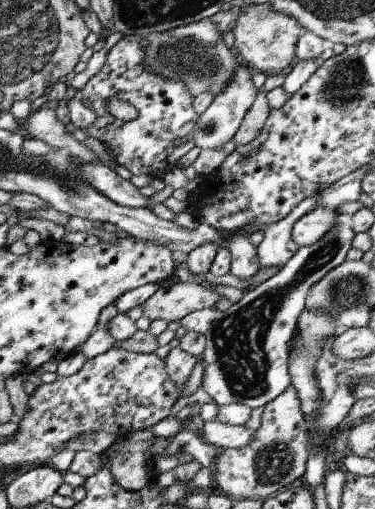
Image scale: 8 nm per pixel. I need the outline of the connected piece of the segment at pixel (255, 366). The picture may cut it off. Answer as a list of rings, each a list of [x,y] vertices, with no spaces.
[[[337,223],[327,230],[314,244],[298,247],[298,250],[283,264],[282,268],[264,282],[246,291],[238,302],[225,311],[202,309],[183,316],[178,322],[185,331],[194,331],[205,336],[205,347],[200,359],[203,365],[201,377],[202,390],[210,396],[217,406],[230,403],[247,406],[249,409],[264,406],[276,398],[289,385],[287,371],[288,342],[310,287],[316,284],[327,272],[345,261],[345,254],[351,247],[354,232],[350,226]]]

